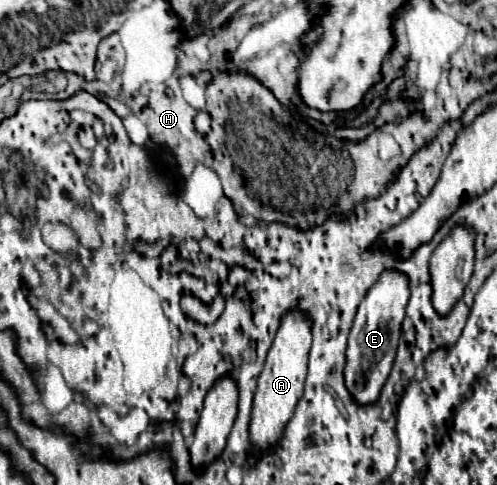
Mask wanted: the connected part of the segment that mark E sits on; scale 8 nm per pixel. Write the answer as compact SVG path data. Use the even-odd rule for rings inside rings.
M386 269L378 281L368 289L362 299L350 339L346 349L346 387L352 391L358 403L374 403L380 397L380 391L390 375L396 347L400 339L400 325L406 315L406 305L410 299L410 279L406 273L396 269Z

